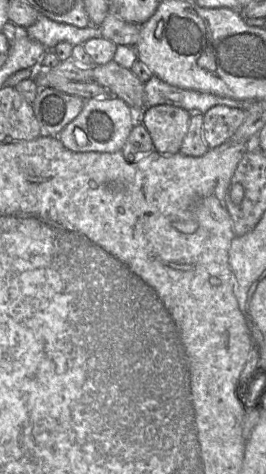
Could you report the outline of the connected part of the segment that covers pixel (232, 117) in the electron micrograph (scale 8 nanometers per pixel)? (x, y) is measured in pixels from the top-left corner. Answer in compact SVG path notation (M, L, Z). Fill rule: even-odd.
M217 105L203 114L202 136L209 149L231 140L244 122L245 112L239 108Z

